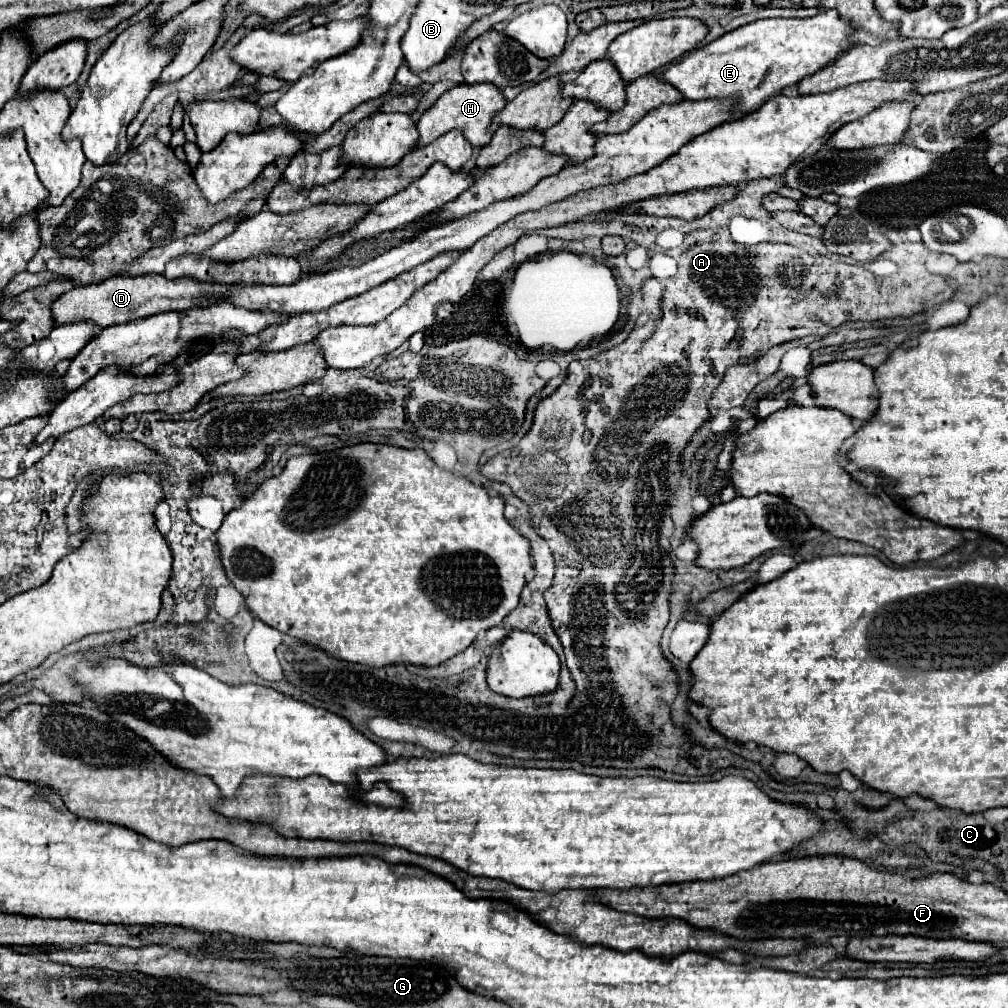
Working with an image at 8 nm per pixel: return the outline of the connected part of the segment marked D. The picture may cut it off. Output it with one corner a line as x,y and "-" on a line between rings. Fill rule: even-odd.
146,274
138,278
108,278
100,284
90,286
74,286
72,290
64,292
58,300
52,302
52,316
54,324
68,324
78,320
92,320
100,328
112,324
124,324
128,320
146,318
166,310
184,310
192,306
206,306
206,302
198,302
204,294
222,294
228,286
210,284
210,282
196,282
190,278
166,280
162,274

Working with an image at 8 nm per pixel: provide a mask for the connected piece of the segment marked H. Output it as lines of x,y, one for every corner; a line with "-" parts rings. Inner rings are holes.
462,84
462,86
456,86
456,88
450,88
448,92
444,92
438,102
426,110
416,128
420,132
420,138
416,142
416,148
422,148
422,146
428,146
432,140
436,140
438,136
458,128
462,130
464,138
472,144
472,148
482,148
490,142
492,134
496,132
496,124
492,124
492,116
496,112
500,112
504,108
504,98
502,98
502,92
494,86
494,84
474,84
474,86
468,86
468,84

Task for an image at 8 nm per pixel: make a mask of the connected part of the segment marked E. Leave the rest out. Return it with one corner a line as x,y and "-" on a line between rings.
834,10
820,12
812,18
758,20
734,32
726,32
704,48
690,52
680,62
670,64
662,76
690,102
734,98
732,120
738,120
758,110
766,100
778,96
782,88
796,84
804,76
836,60
852,46
848,42
850,32
854,32
854,26
846,24

